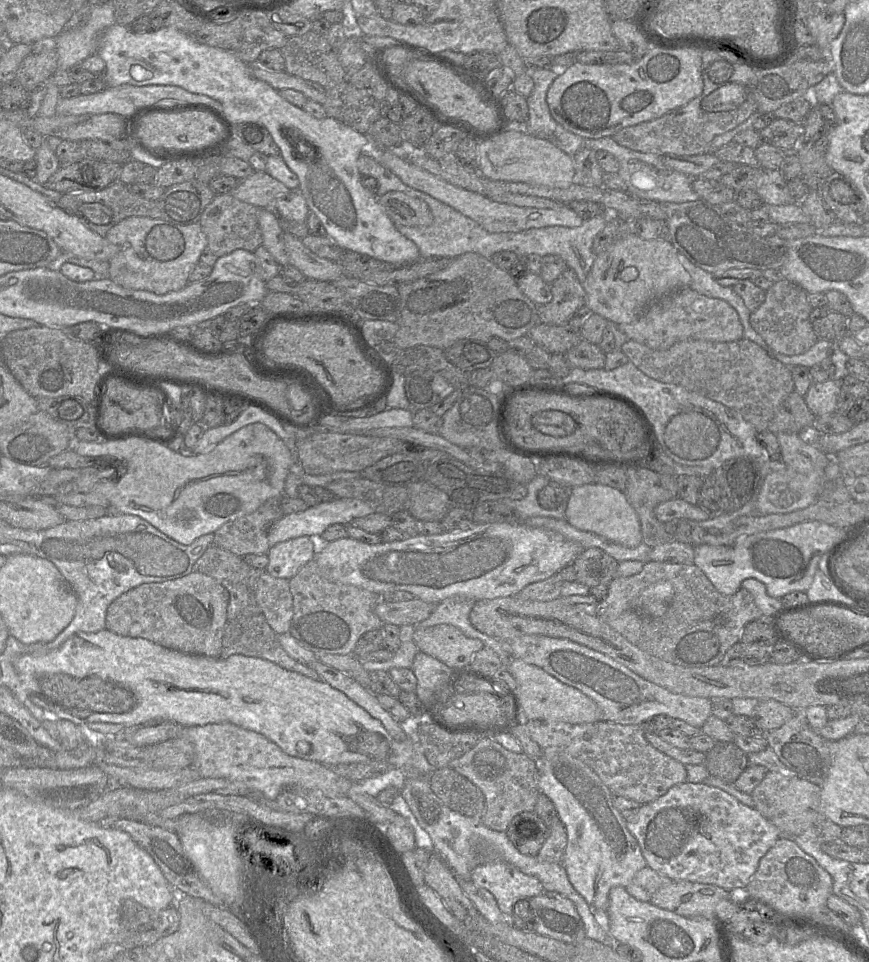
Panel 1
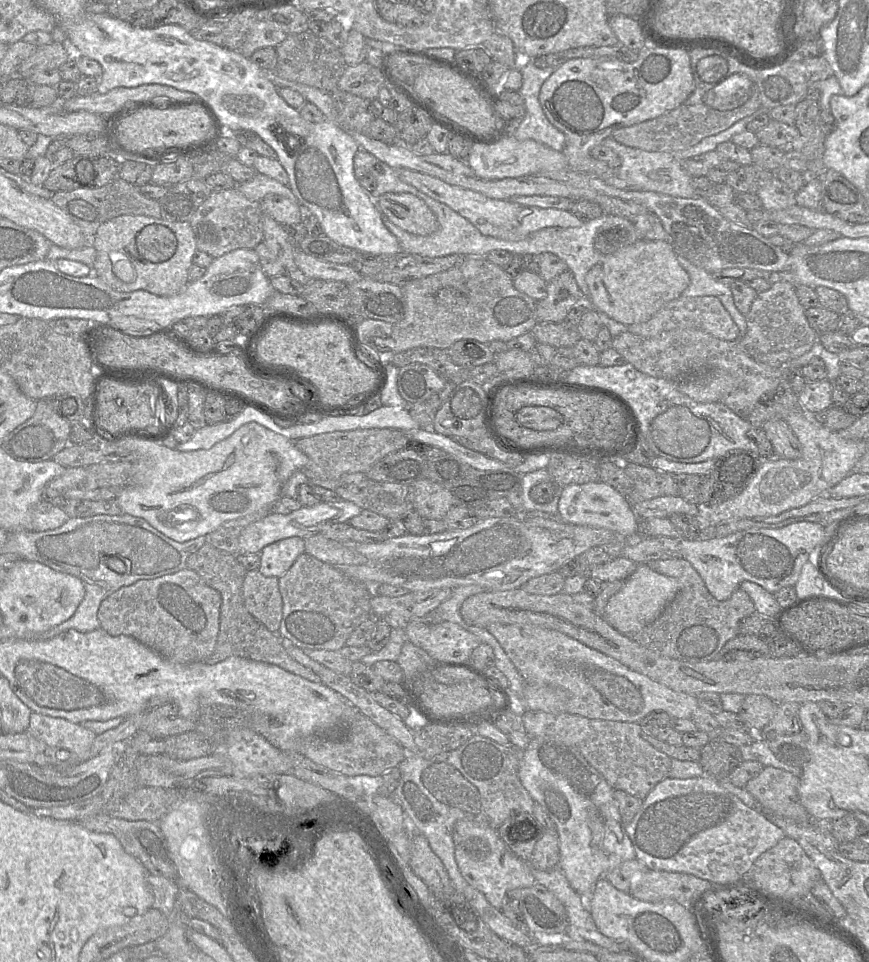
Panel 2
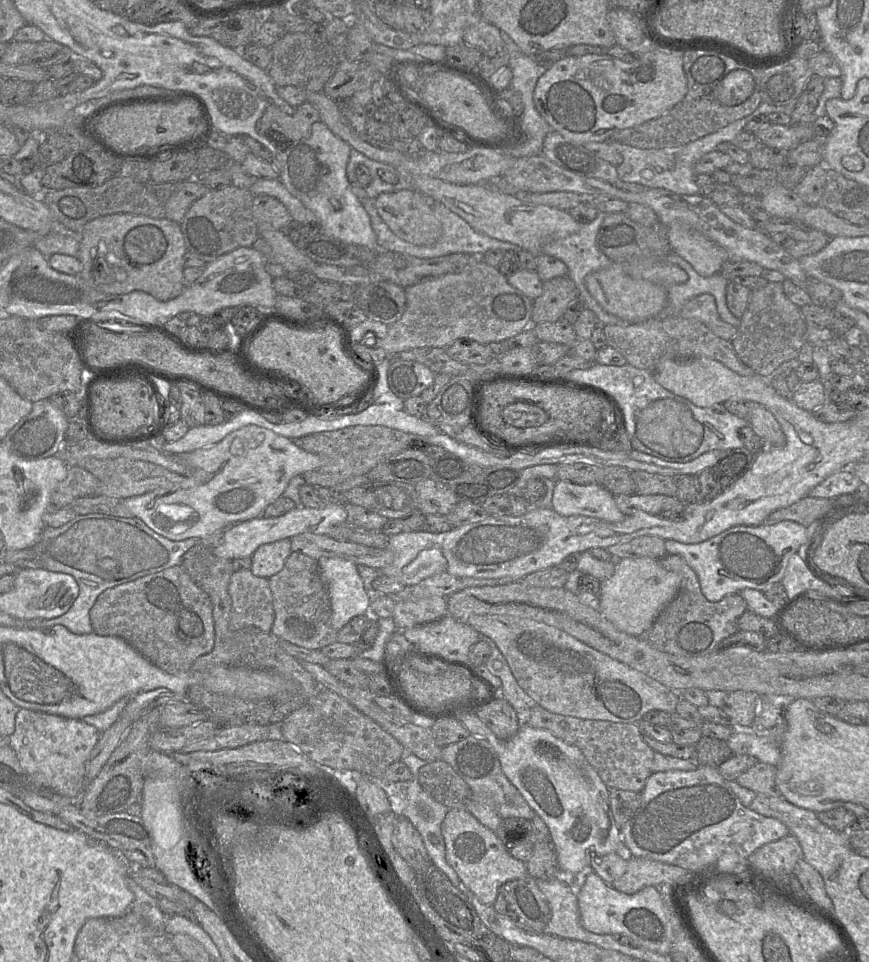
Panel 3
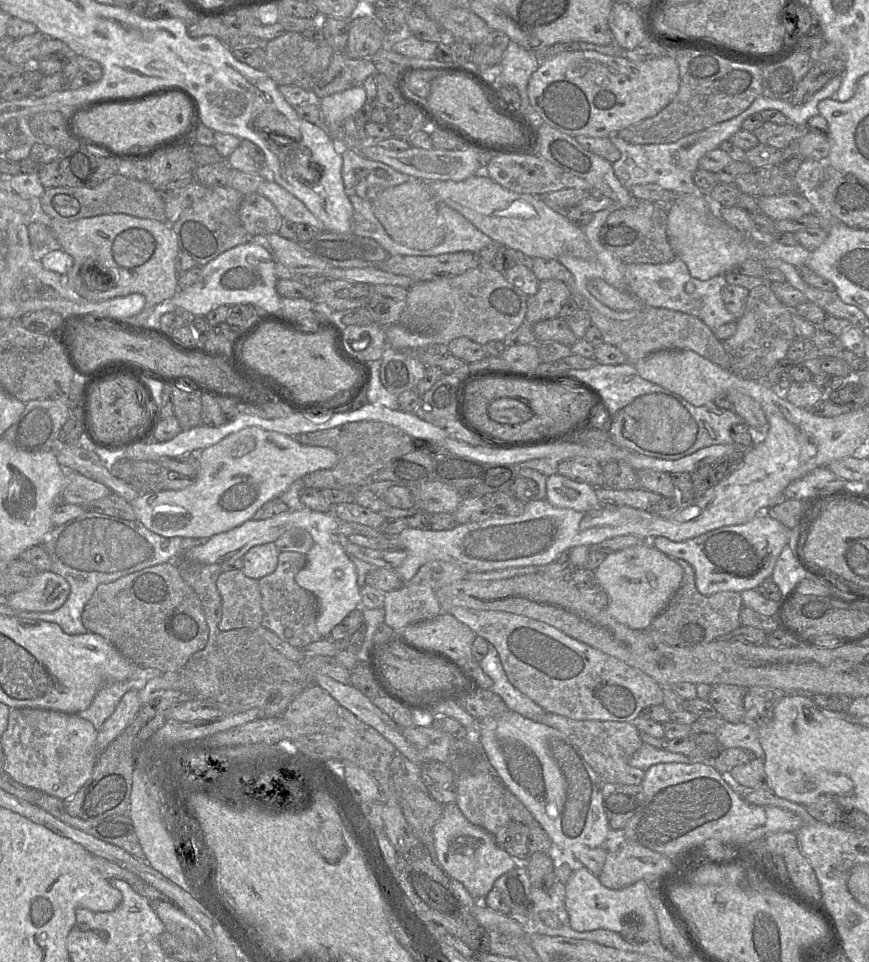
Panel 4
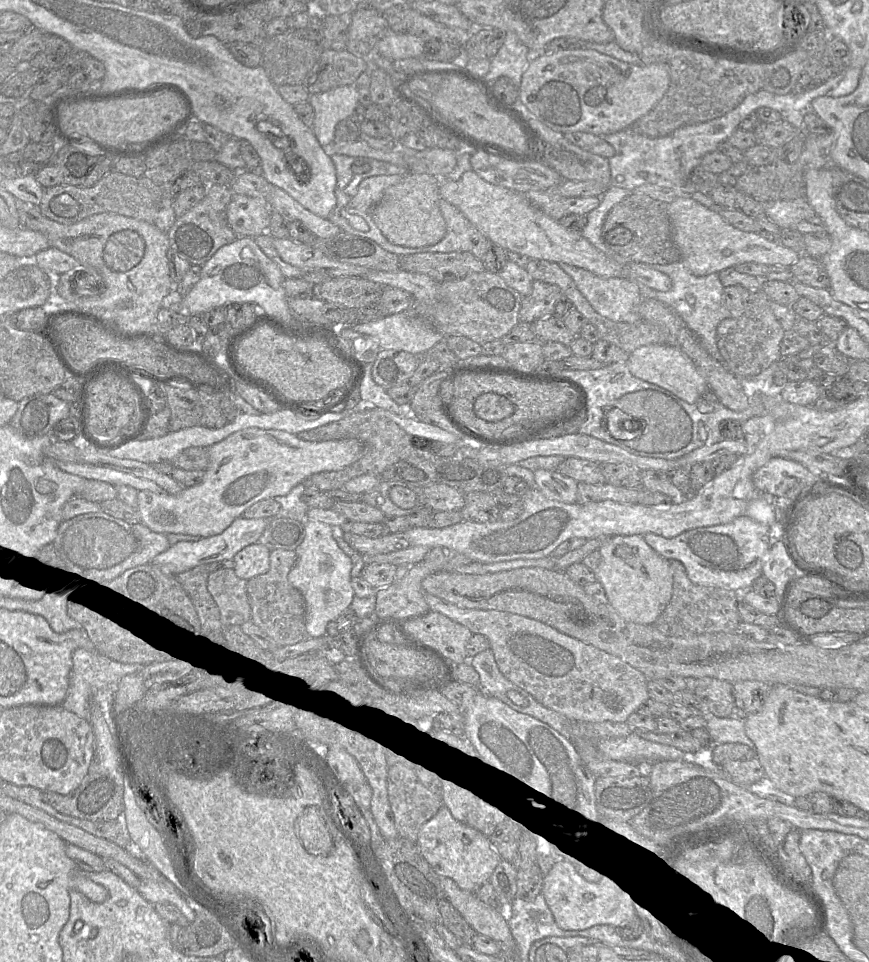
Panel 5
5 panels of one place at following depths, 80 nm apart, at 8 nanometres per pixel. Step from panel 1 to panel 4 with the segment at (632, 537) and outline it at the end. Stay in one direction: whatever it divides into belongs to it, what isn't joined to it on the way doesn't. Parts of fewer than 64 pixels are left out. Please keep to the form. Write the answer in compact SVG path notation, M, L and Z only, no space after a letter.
M558 473L546 479L546 500L554 507L578 512L596 510L602 506L597 499L594 487Z

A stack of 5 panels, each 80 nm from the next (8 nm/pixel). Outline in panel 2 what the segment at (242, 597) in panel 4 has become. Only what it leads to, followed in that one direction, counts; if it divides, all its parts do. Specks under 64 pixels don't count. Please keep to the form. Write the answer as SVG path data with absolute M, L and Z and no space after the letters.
M258 570L248 571L242 585L242 597L249 613L277 634L283 615L279 578L266 577Z

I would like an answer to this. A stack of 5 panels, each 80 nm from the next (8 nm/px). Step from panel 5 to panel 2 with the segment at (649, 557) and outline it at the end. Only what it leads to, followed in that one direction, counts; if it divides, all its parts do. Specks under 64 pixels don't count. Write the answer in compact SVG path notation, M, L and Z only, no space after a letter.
M637 564L622 588L607 602L603 619L623 635L634 635L654 622L678 591L676 579L653 571L647 564Z

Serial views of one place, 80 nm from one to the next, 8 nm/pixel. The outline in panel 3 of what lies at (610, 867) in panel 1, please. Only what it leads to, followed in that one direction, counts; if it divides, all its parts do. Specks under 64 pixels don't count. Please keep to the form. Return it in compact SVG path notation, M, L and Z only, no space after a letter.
M522 724L517 733L508 740L496 741L501 769L507 779L517 788L531 809L541 817L550 833L550 842L556 852L559 876L578 883L590 869L593 855L624 853L619 828L609 808L609 788L603 783L583 753L545 729Z

